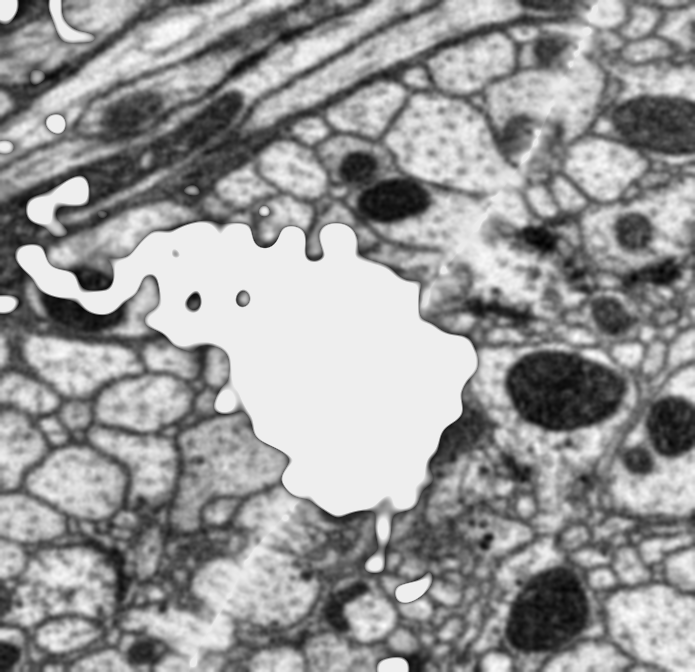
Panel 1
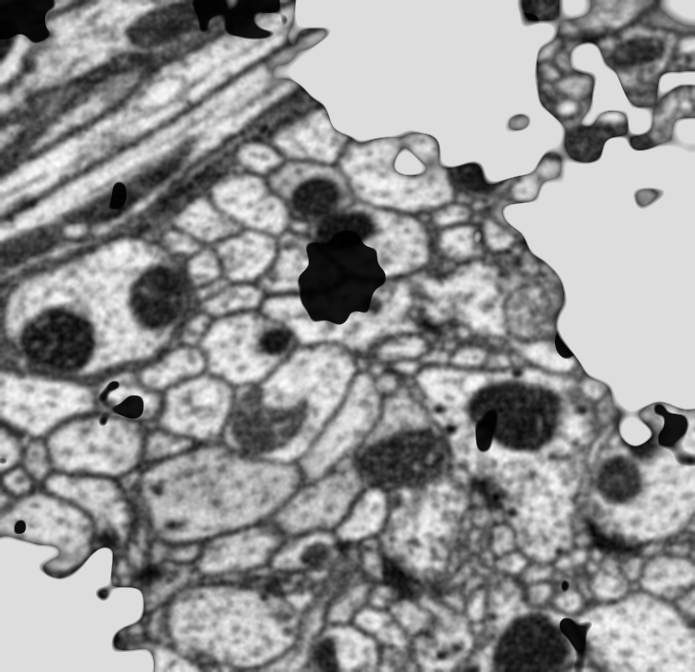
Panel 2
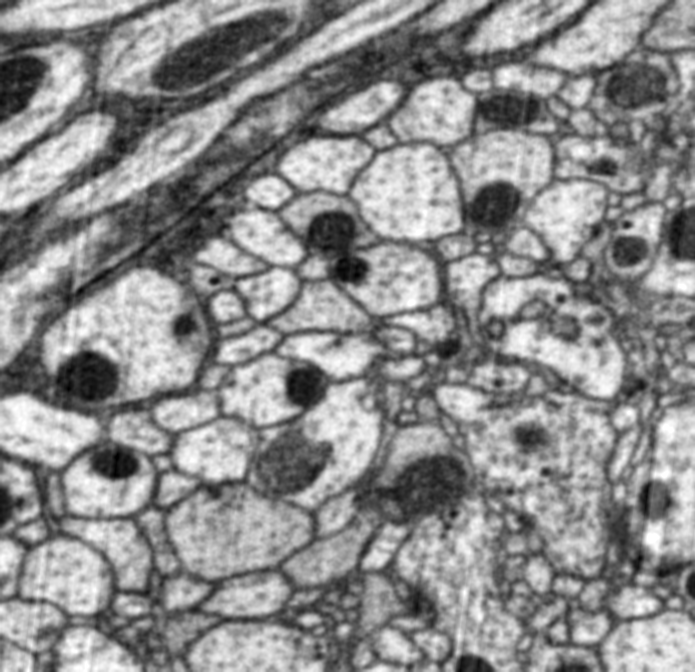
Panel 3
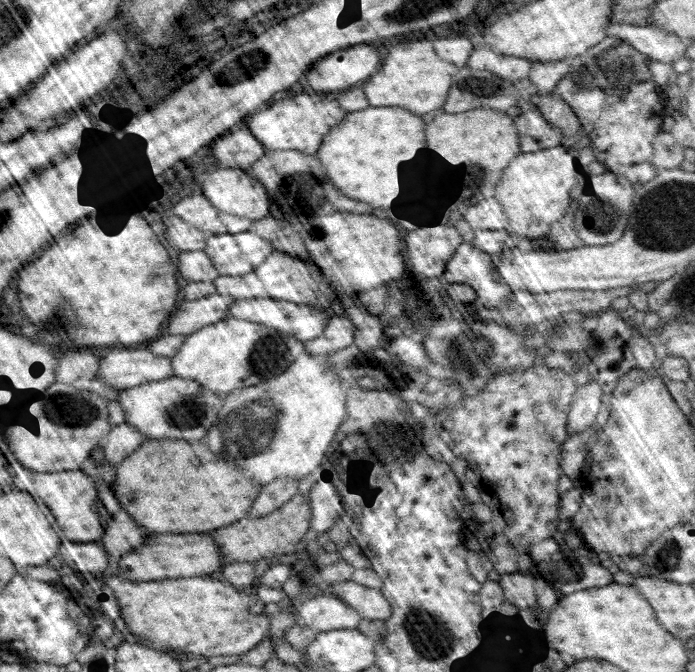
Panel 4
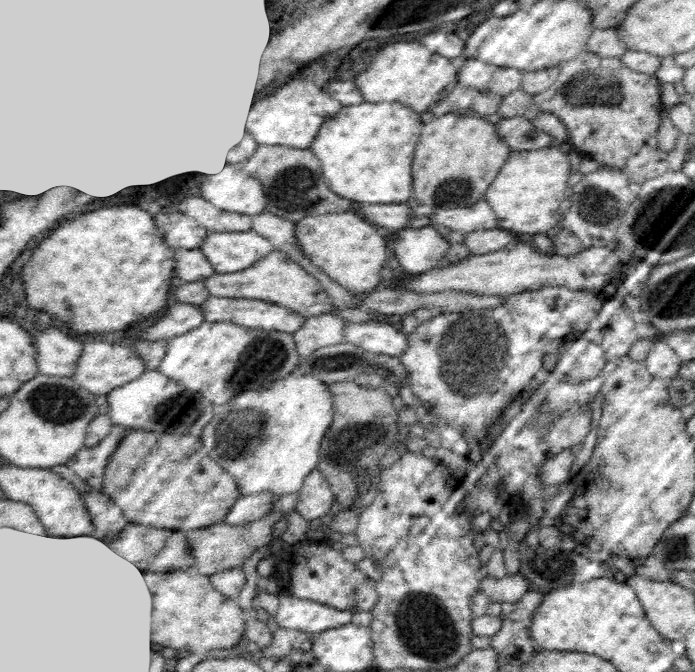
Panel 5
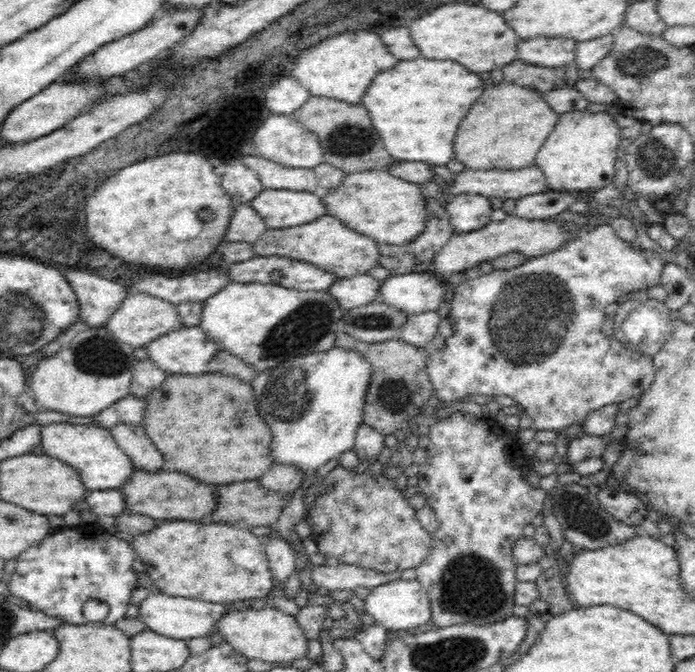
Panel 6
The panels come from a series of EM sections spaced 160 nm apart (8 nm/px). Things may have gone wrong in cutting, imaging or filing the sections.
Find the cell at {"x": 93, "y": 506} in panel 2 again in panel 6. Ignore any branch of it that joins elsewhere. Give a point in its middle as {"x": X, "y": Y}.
{"x": 90, "y": 449}

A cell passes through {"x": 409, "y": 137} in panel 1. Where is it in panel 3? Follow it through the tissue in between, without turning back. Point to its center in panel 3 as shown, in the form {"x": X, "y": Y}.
{"x": 407, "y": 194}

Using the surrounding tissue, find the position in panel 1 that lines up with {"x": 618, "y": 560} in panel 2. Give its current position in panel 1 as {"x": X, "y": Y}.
{"x": 635, "y": 538}

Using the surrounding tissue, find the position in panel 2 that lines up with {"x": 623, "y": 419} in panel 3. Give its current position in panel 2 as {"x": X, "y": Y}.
{"x": 591, "y": 395}

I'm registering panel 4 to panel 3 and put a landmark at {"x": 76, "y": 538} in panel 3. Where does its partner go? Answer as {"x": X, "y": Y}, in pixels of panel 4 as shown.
{"x": 40, "y": 491}

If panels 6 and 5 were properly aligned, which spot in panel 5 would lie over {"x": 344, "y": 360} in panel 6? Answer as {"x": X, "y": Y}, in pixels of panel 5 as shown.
{"x": 288, "y": 401}

